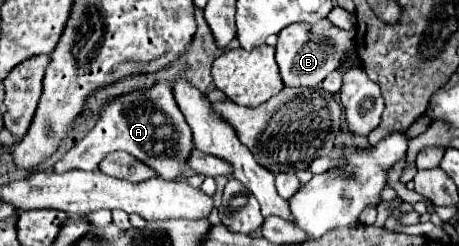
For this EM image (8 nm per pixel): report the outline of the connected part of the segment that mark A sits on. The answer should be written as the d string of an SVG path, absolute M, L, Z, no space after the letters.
M157 83L147 91L135 91L129 93L109 105L103 107L101 117L93 131L85 139L81 139L77 145L73 145L61 161L55 163L53 171L65 173L71 169L81 171L93 171L99 167L103 157L113 151L127 151L133 157L141 159L145 165L157 171L163 179L177 179L179 173L183 173L185 159L189 157L193 147L189 125L185 123L185 117L181 115L173 91L167 83Z

